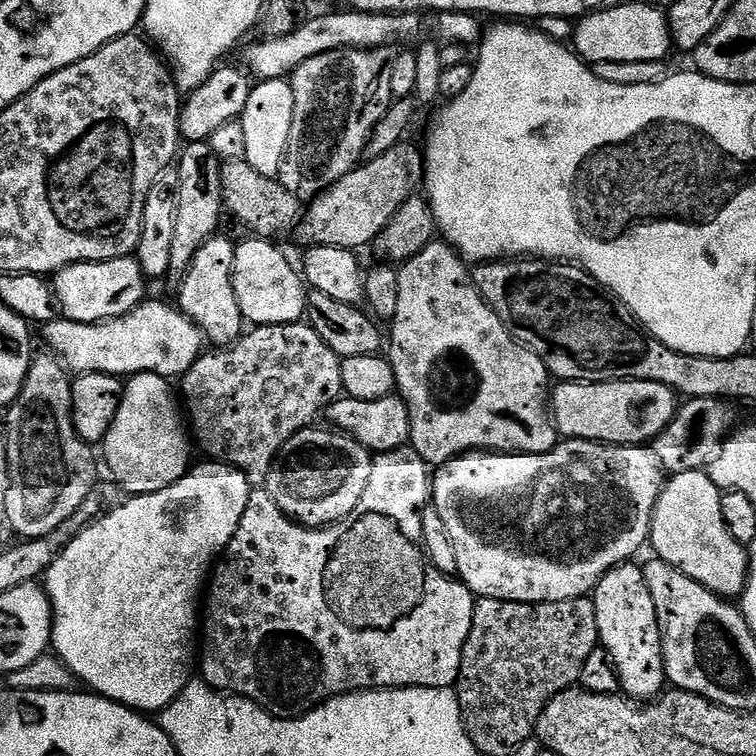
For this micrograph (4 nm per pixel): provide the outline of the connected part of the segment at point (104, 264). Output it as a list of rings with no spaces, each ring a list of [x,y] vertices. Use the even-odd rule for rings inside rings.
[[[119,256],[93,264],[71,264],[51,277],[50,287],[56,297],[58,312],[63,319],[87,324],[100,324],[130,314],[144,303],[146,277],[132,256]]]

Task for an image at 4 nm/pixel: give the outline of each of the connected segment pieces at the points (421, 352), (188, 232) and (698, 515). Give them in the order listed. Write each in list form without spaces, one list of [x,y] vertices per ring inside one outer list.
[[[431,242],[420,253],[414,254],[409,260],[399,265],[398,271],[398,314],[390,321],[392,328],[392,345],[386,348],[386,358],[392,364],[394,378],[396,379],[395,391],[398,393],[404,405],[408,408],[408,430],[410,433],[410,447],[414,449],[424,460],[425,465],[439,466],[455,457],[464,455],[465,452],[502,452],[505,454],[523,454],[525,456],[537,456],[543,452],[549,452],[558,443],[556,426],[552,422],[549,405],[546,397],[550,392],[550,373],[547,366],[529,348],[520,344],[509,332],[506,326],[490,310],[490,306],[480,297],[479,290],[472,285],[470,268],[467,263],[454,251],[447,242]]]
[[[199,140],[193,144],[185,143],[178,152],[178,218],[174,218],[174,234],[170,238],[170,254],[168,255],[168,272],[183,277],[189,262],[194,258],[205,242],[217,235],[222,216],[222,201],[220,199],[220,157],[214,154],[211,143]]]
[[[697,470],[671,477],[660,491],[652,515],[650,548],[656,551],[653,553],[659,559],[682,570],[682,574],[694,578],[711,592],[717,592],[719,596],[725,598],[736,598],[743,593],[748,581],[748,548],[734,542],[730,530],[726,530],[726,522],[722,522],[721,495],[721,489],[717,488],[715,482],[708,477],[707,471]]]

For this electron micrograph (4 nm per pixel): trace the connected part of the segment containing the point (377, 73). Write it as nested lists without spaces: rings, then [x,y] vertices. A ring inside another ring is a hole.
[[[339,48],[302,62],[292,73],[294,122],[290,122],[290,138],[278,177],[290,194],[311,202],[358,167],[372,131],[394,103],[385,74],[389,63],[388,48]]]

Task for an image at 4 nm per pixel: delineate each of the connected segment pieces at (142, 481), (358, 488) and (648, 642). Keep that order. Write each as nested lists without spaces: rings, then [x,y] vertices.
[[[149,372],[131,377],[123,385],[120,404],[102,441],[103,463],[108,463],[113,478],[132,496],[154,494],[174,486],[174,482],[188,475],[193,463],[186,420],[177,393],[174,388],[172,393],[168,384],[171,383],[165,377]]]
[[[309,426],[288,439],[276,456],[272,469],[262,481],[270,498],[278,504],[278,510],[285,512],[296,523],[309,528],[323,528],[348,517],[354,506],[358,506],[362,490],[366,490],[366,481],[370,479],[370,466],[374,459],[373,453],[361,446],[352,436],[346,436],[339,430],[329,430],[327,427],[316,427]]]
[[[636,562],[619,564],[600,579],[591,597],[598,614],[600,644],[614,658],[623,695],[641,702],[651,702],[666,688],[662,638],[654,598],[646,586],[644,569]]]

